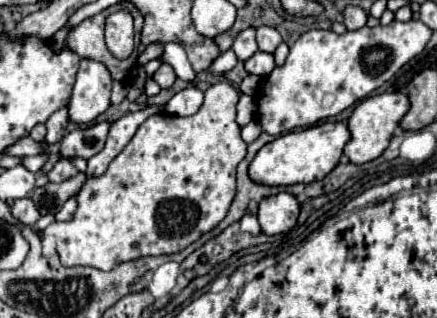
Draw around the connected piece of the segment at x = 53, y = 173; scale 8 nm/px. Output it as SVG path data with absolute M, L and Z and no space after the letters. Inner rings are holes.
M60 158L60 160L56 162L56 166L48 172L48 180L50 180L50 182L64 182L64 180L68 180L70 176L76 176L76 174L78 174L76 166L74 166L70 160Z

